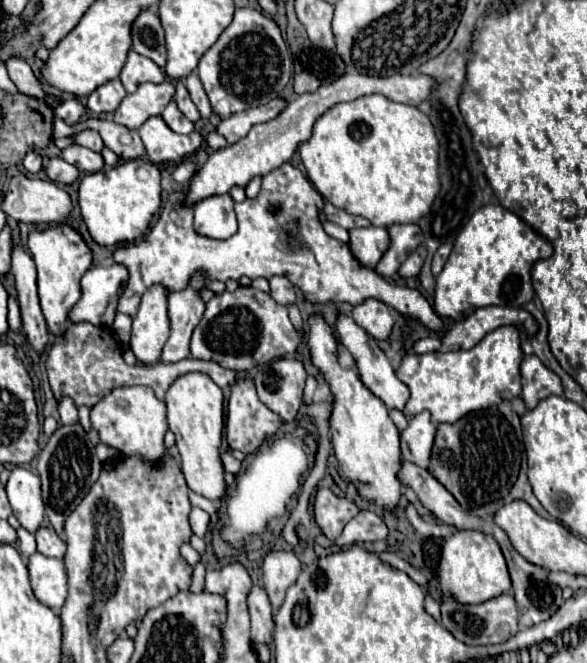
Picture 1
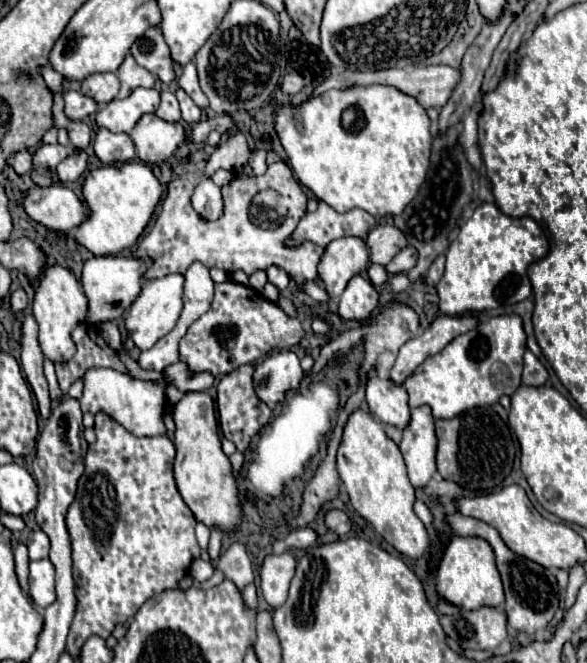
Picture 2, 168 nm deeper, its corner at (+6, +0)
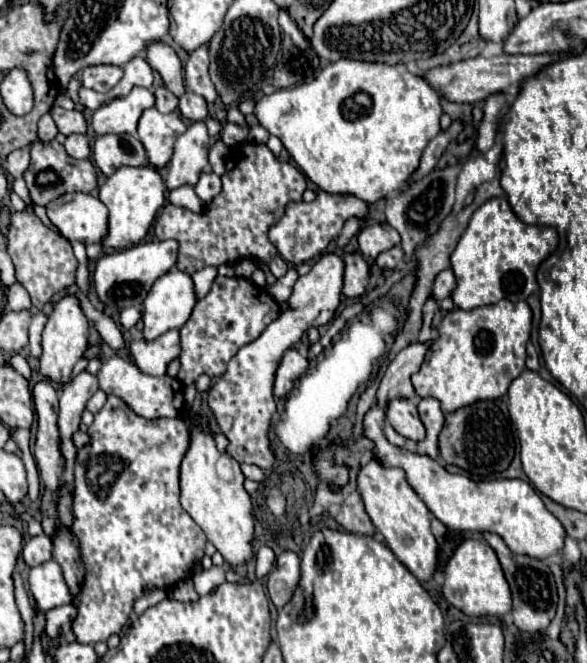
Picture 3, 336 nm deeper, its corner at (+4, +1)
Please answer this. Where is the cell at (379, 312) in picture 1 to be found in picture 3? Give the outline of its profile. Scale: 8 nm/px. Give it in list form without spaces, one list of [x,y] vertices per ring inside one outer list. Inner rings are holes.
[[[359,252],[343,254],[343,294],[347,298],[359,298],[369,282],[369,264]]]

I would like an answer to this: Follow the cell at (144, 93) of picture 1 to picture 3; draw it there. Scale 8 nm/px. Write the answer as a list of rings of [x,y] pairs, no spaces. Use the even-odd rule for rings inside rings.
[[[135,88],[129,96],[115,98],[113,102],[95,110],[91,126],[103,134],[137,134],[137,122],[143,110],[155,106],[155,96],[149,88]]]

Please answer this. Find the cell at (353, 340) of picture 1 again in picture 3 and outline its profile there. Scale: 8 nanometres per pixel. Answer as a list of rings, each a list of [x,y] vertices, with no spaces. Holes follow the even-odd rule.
[[[407,400],[391,402],[391,406],[387,408],[387,422],[391,422],[391,426],[407,440],[421,442],[425,438],[425,426],[419,420],[417,406],[413,402]]]

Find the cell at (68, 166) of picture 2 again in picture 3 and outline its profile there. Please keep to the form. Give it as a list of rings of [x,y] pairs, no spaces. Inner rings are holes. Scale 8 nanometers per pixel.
[[[69,134],[63,146],[71,158],[77,158],[77,160],[89,158],[91,150],[89,150],[89,140],[85,134]]]

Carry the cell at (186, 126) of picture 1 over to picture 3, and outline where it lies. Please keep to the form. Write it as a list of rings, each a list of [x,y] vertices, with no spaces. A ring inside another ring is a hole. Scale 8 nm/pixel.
[[[165,86],[155,88],[153,94],[155,94],[155,108],[157,108],[159,112],[173,112],[173,110],[177,108],[177,104],[179,104],[177,96],[171,94]]]

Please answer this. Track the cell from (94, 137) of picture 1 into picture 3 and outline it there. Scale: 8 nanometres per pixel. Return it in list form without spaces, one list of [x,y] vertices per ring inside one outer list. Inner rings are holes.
[[[57,106],[57,108],[53,108],[53,120],[55,120],[59,132],[65,134],[65,136],[85,134],[85,130],[87,130],[87,122],[85,122],[81,110],[69,112],[69,110],[63,110],[63,108]]]

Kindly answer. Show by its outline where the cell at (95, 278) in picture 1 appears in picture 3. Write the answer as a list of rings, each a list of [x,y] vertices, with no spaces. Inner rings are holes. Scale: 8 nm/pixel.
[[[153,240],[153,242],[141,242],[127,250],[101,256],[97,260],[95,274],[93,274],[93,284],[99,300],[105,306],[117,306],[119,310],[127,306],[141,308],[153,282],[175,266],[177,250],[179,250],[177,240]]]

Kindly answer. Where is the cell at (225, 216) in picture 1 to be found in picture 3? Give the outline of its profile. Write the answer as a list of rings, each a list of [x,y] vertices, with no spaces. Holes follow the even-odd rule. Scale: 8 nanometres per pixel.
[[[203,172],[203,174],[199,176],[199,182],[197,182],[197,186],[195,186],[195,192],[197,192],[197,196],[199,196],[203,202],[211,202],[211,200],[219,194],[219,190],[221,190],[221,180],[219,180],[217,174],[213,174],[213,172]]]

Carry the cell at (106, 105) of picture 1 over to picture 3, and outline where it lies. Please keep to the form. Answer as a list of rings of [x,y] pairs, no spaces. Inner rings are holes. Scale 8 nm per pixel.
[[[99,64],[99,66],[87,66],[83,70],[81,82],[85,88],[97,90],[97,92],[107,92],[119,82],[121,76],[123,76],[123,68]]]

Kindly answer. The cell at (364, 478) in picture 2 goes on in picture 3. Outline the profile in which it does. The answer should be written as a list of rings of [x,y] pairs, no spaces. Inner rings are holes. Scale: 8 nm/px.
[[[371,458],[369,464],[361,466],[357,486],[363,496],[365,510],[371,522],[385,536],[387,546],[393,550],[399,562],[419,582],[431,580],[435,574],[435,566],[437,566],[437,540],[431,534],[429,510],[427,506],[423,506],[423,500],[415,494],[415,490],[407,486],[407,480],[403,478],[403,470],[385,468],[379,462],[375,462],[375,458]]]

